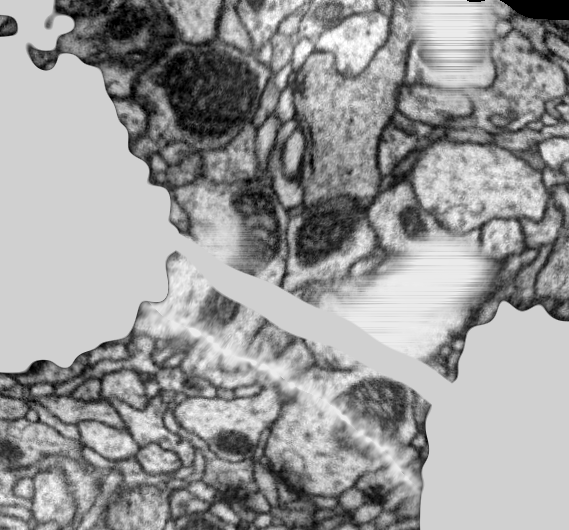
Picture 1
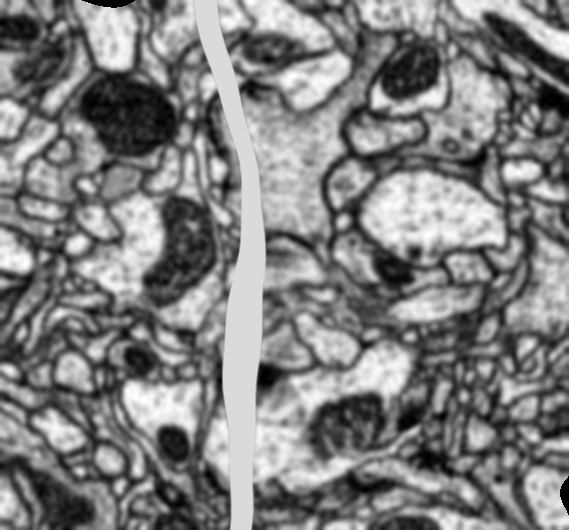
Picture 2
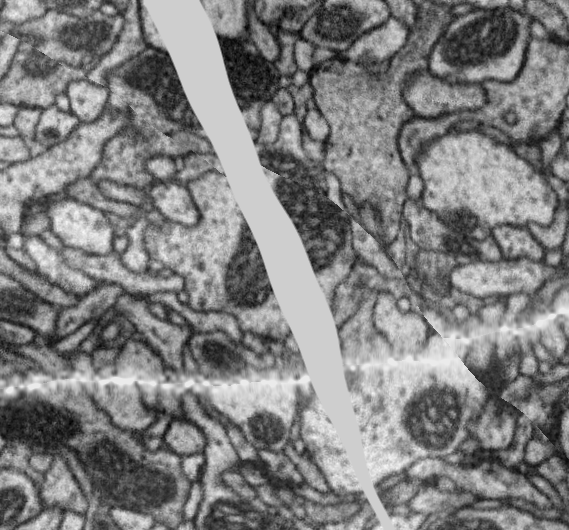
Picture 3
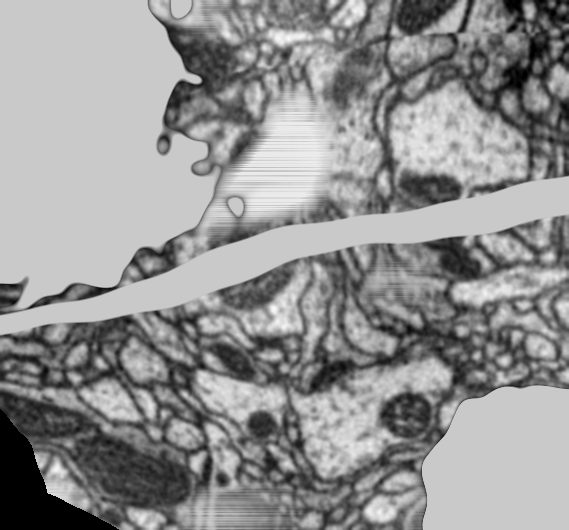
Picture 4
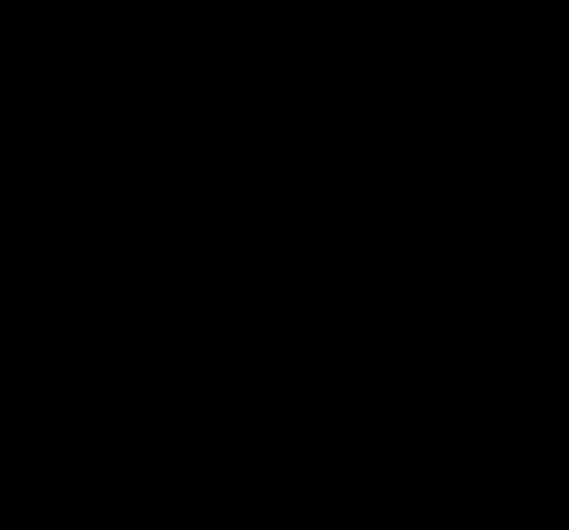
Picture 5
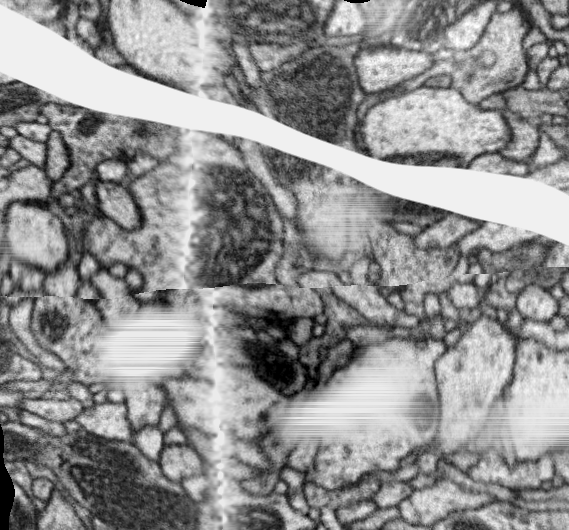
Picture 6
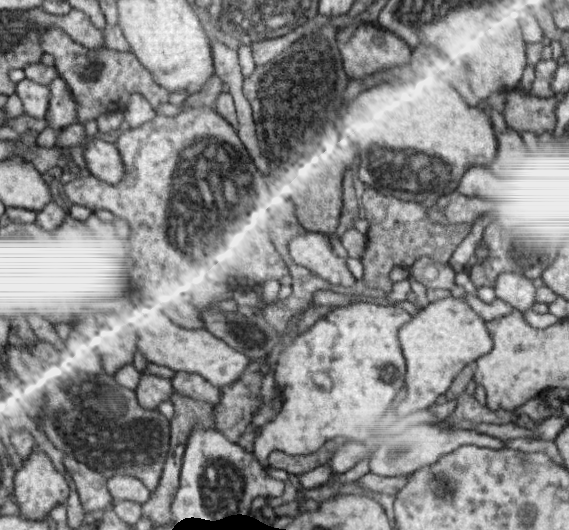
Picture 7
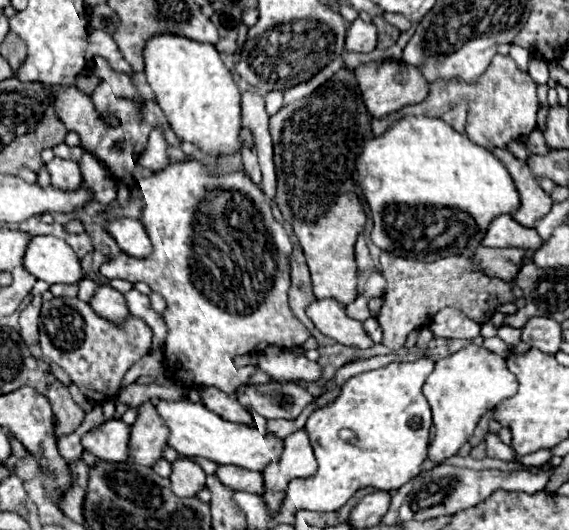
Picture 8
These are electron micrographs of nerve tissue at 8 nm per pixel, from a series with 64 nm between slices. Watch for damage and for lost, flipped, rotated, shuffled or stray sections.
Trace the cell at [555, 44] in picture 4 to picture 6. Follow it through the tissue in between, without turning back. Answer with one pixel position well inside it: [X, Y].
[548, 66]

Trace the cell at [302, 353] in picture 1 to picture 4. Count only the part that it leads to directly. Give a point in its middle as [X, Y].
[339, 353]

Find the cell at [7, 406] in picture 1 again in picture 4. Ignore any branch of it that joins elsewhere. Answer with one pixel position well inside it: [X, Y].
[54, 377]

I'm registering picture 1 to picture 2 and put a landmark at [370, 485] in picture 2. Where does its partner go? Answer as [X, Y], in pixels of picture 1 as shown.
[382, 496]

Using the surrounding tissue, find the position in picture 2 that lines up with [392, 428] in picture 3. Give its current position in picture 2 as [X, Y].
[304, 445]

